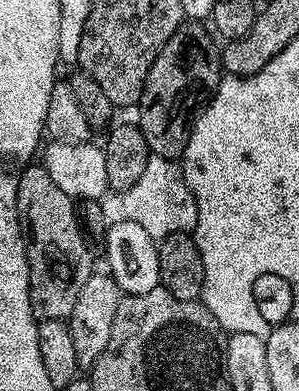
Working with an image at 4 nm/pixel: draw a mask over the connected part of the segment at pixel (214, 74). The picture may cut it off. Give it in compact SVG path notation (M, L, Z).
M185 24L176 31L170 40L156 54L154 64L146 76L144 91L138 103L140 110L140 119L138 125L142 136L146 136L146 144L149 151L158 158L179 159L183 155L186 144L190 140L192 125L196 122L196 117L200 115L201 110L208 105L218 87L222 77L222 67L220 62L221 51L215 46L202 31L199 25Z

